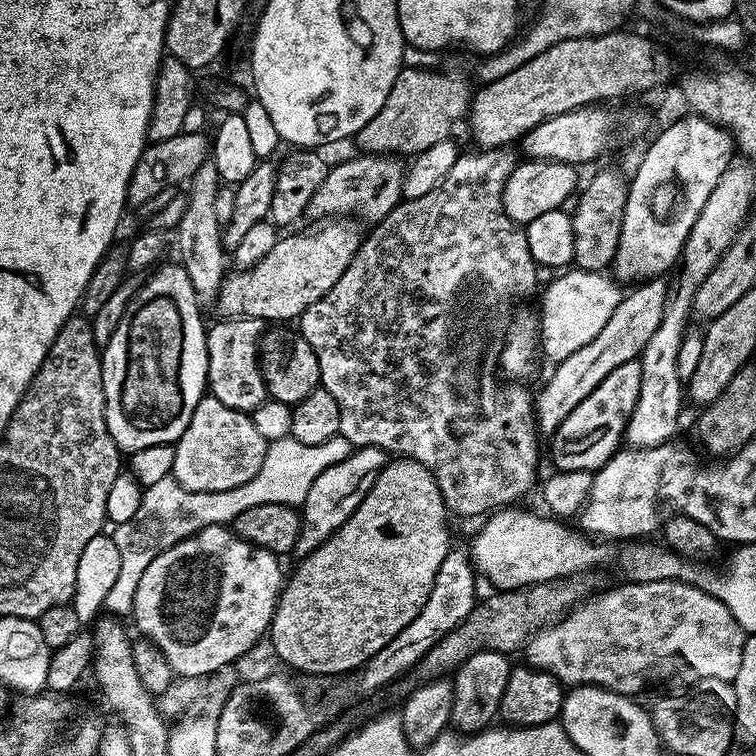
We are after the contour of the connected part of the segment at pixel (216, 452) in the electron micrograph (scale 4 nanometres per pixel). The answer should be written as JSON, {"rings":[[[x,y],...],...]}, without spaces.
{"rings":[[[205,394],[190,414],[190,426],[175,443],[172,475],[191,492],[221,492],[242,486],[262,470],[262,458],[266,458],[269,441],[258,434],[251,415],[218,402],[211,394]]]}

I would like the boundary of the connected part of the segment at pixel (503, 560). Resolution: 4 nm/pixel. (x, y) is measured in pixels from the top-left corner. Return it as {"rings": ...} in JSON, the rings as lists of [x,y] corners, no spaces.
{"rings":[[[510,506],[491,513],[472,540],[471,563],[483,579],[485,576],[493,584],[493,589],[531,588],[533,584],[565,580],[568,576],[589,573],[590,568],[611,558],[612,552],[608,549],[611,547],[607,543],[587,534],[578,535],[575,527],[567,528],[567,523],[551,515],[539,516],[518,507]]]}

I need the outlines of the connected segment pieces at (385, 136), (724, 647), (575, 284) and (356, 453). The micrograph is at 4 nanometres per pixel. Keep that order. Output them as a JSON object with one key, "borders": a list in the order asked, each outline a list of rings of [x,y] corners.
{"borders":[[[[401,67],[398,78],[392,80],[390,94],[384,97],[382,110],[355,133],[357,149],[374,156],[415,158],[422,150],[430,150],[434,142],[449,139],[452,127],[467,117],[474,92],[458,73],[440,71]]],[[[681,580],[645,584],[624,582],[621,585],[610,592],[597,591],[589,595],[559,620],[534,633],[522,649],[522,656],[528,659],[525,661],[531,667],[550,673],[565,686],[592,685],[631,698],[639,697],[639,692],[646,691],[651,684],[660,684],[675,676],[691,682],[710,678],[735,681],[738,666],[742,666],[746,633],[738,626],[732,611],[718,602],[718,598]]],[[[578,267],[556,274],[548,284],[538,311],[538,344],[552,362],[570,358],[574,350],[582,350],[586,342],[598,335],[598,330],[606,326],[610,314],[618,306],[622,295],[621,285],[611,275],[604,272],[584,272]]],[[[356,448],[342,462],[322,470],[318,478],[314,478],[314,486],[310,486],[310,494],[306,494],[300,518],[300,533],[295,551],[300,554],[312,552],[322,542],[326,542],[354,514],[356,507],[366,498],[366,494],[374,486],[378,474],[384,469],[386,452],[382,448]]]]}

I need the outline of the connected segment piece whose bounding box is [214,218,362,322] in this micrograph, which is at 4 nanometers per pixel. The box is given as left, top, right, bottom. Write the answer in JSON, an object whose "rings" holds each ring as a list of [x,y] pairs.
{"rings":[[[329,218],[319,226],[313,227],[316,228],[313,232],[300,232],[297,236],[281,235],[274,250],[270,250],[270,254],[266,254],[252,268],[236,270],[225,275],[220,293],[214,301],[214,308],[217,308],[220,311],[219,315],[224,318],[249,316],[265,322],[271,322],[271,320],[276,320],[272,322],[295,321],[310,306],[314,306],[314,302],[318,302],[318,298],[327,294],[330,286],[334,286],[334,282],[338,282],[338,278],[342,278],[342,274],[346,274],[346,266],[350,266],[354,254],[360,249],[362,239],[362,232],[359,232],[355,226],[357,227],[348,218]]]}

